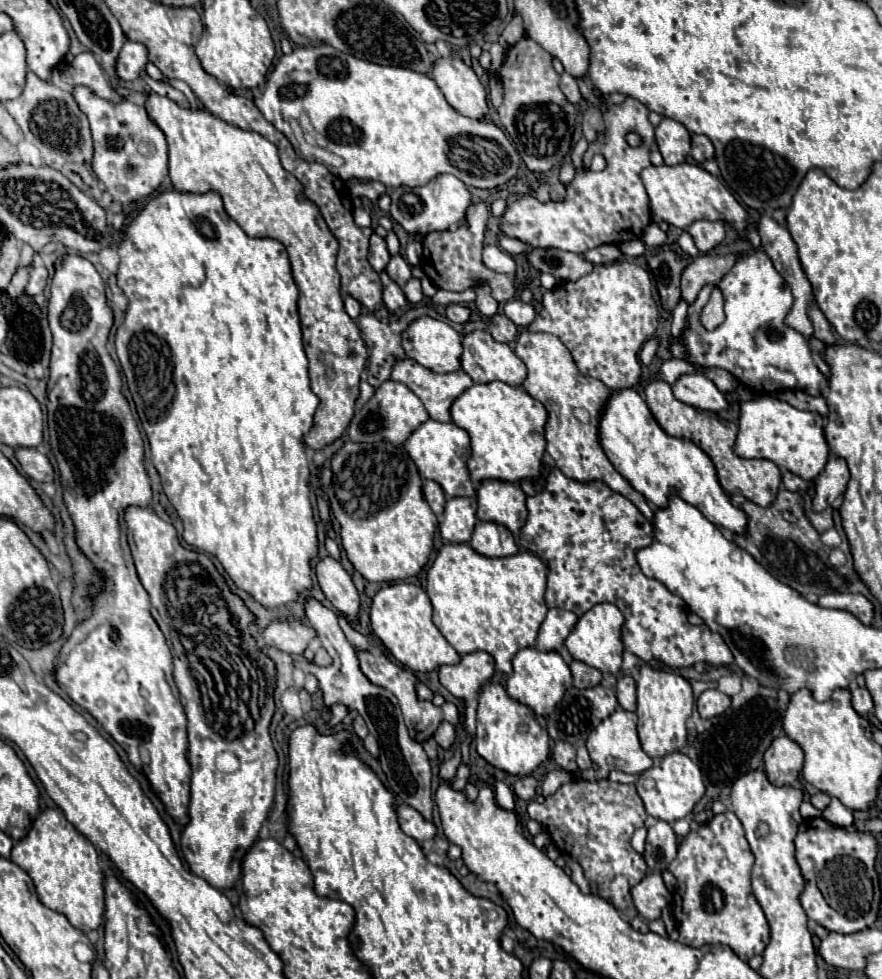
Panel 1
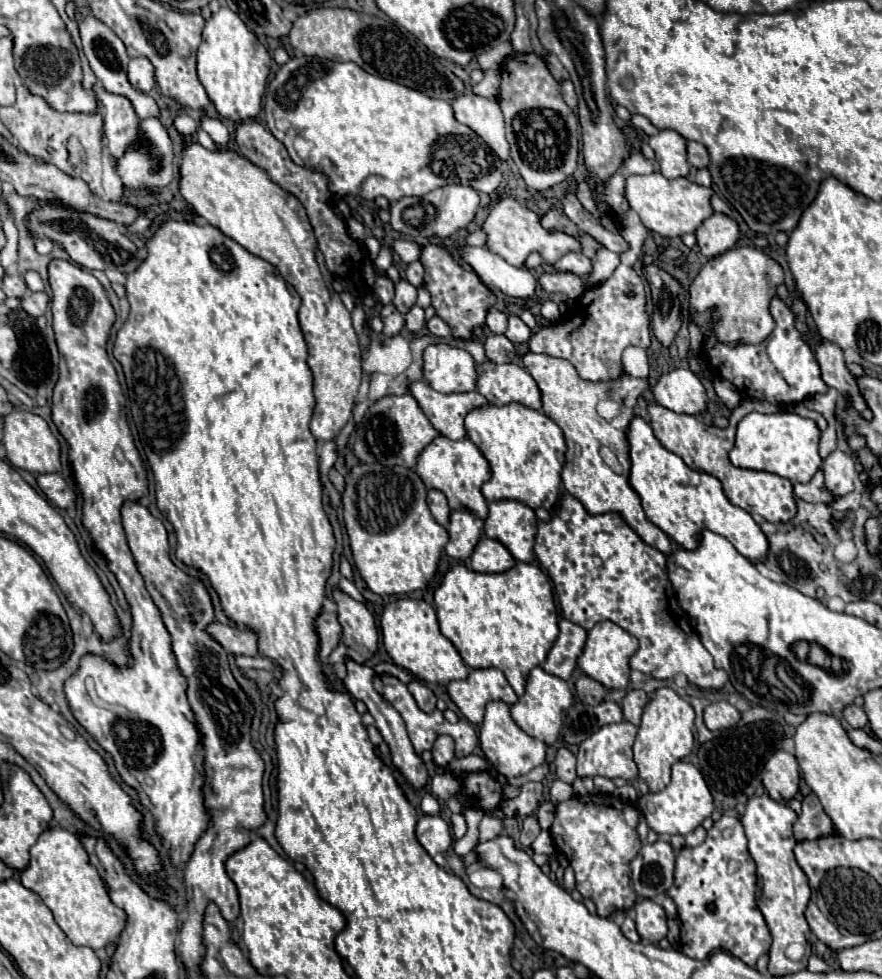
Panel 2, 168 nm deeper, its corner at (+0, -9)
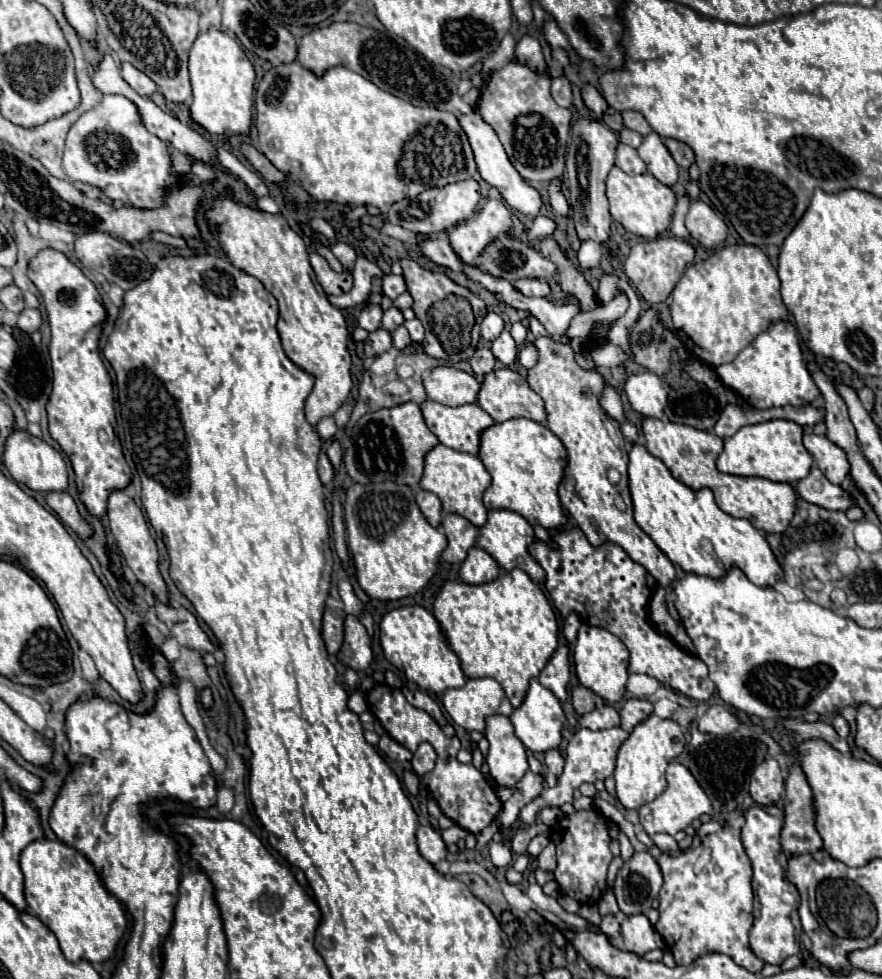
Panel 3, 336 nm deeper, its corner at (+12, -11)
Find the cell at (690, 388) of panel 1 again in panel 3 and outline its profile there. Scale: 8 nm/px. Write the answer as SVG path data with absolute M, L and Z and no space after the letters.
M651 371L637 373L625 379L623 391L631 407L643 417L663 419L663 407L667 403L667 389L663 387L663 379Z

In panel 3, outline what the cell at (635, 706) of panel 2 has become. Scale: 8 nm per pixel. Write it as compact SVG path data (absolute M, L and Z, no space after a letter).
M629 699L621 709L621 727L631 733L635 725L645 721L653 713L653 703L647 699Z

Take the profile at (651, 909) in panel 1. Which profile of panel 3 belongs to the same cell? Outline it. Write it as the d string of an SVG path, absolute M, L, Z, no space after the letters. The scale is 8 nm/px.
M647 915L625 917L625 921L621 923L621 937L623 937L623 949L635 953L637 957L643 957L647 951L665 945L663 937L649 923Z

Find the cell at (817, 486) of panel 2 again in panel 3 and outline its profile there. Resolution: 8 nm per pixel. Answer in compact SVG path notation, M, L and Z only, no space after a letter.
M815 465L811 473L795 485L795 489L805 501L825 509L847 511L855 505L855 499L849 495L849 491L845 491L841 485L833 485L831 481L827 481L827 477Z

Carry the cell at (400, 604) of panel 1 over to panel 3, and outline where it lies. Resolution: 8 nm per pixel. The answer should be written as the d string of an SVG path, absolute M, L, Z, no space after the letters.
M409 605L389 611L381 625L381 647L387 661L405 673L405 679L417 683L421 689L431 693L443 693L447 689L457 689L467 683L467 677L461 669L457 653L449 647L439 621L423 607Z

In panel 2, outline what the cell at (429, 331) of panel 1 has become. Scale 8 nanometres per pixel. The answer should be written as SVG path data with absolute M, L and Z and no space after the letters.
M429 345L423 351L423 379L441 393L473 391L475 389L475 361L473 357L453 345Z

